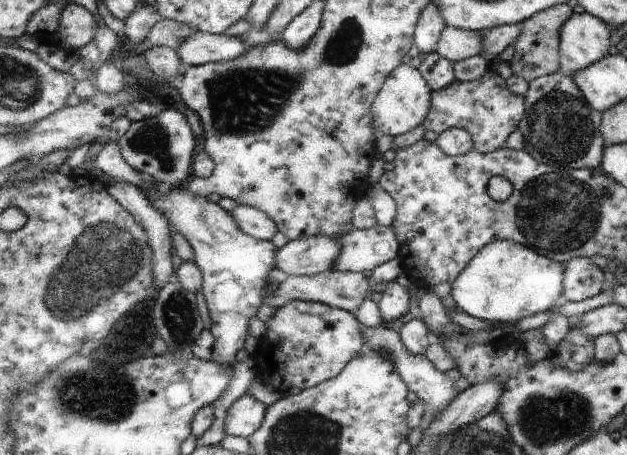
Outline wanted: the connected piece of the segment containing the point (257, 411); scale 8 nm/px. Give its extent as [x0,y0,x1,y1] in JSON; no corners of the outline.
[225,395,267,438]

